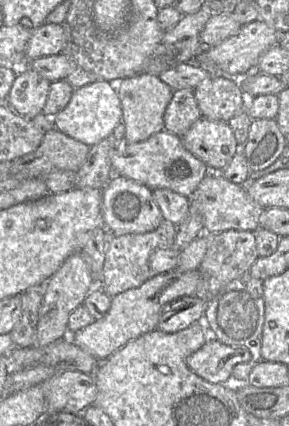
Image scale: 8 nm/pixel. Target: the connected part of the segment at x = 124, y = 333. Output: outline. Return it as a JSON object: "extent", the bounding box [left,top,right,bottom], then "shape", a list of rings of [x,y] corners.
{"extent":[68,270,201,360],"shape":[[[199,270],[187,272],[169,271],[153,275],[140,287],[127,290],[111,299],[107,314],[91,324],[68,335],[69,339],[93,355],[98,360],[105,360],[129,341],[157,329],[163,308],[183,296],[194,296],[201,279]]]}

